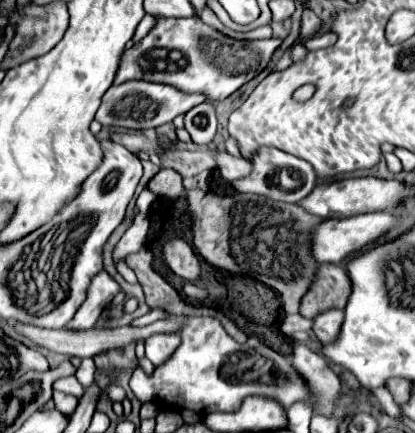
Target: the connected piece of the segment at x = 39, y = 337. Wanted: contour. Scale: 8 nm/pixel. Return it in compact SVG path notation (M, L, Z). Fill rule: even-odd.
M174 318L170 320L158 320L150 326L144 326L144 328L134 328L134 326L122 326L122 328L104 328L104 330L98 330L98 328L90 328L90 330L82 330L82 332L72 332L72 330L44 330L44 328L36 328L36 326L28 326L28 324L18 324L16 330L30 338L34 344L38 346L44 346L52 352L60 352L60 354L66 354L66 356L78 356L78 358L92 358L94 354L100 354L104 350L112 350L112 348L120 348L120 346L126 346L130 342L136 342L138 338L148 338L156 332L180 332L182 324Z

